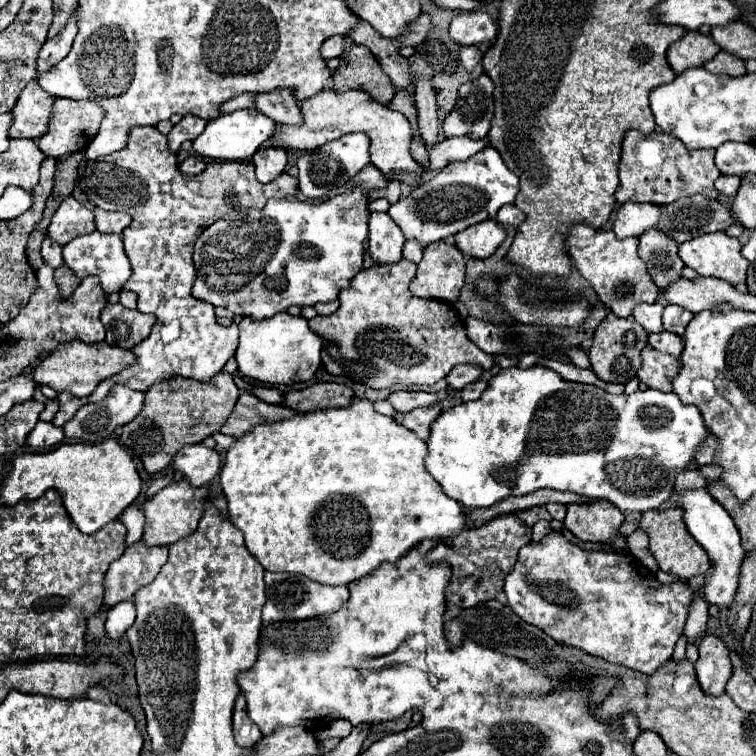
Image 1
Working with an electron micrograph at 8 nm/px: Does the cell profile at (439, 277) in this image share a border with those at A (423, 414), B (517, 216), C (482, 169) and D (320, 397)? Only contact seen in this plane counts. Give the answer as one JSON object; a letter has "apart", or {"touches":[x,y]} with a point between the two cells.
{"A":"apart","B":"apart","C":{"touches":[433,241]},"D":"apart"}

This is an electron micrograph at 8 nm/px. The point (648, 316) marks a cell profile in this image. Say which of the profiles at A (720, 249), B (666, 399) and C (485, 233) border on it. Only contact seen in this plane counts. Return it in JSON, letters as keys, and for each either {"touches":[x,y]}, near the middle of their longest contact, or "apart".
{"A":"apart","B":"apart","C":"apart"}

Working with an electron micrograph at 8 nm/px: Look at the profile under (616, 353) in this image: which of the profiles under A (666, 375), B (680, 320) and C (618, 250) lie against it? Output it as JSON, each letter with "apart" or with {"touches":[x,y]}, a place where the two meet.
{"A":{"touches":[640,359]},"B":"apart","C":{"touches":[619,315]}}

